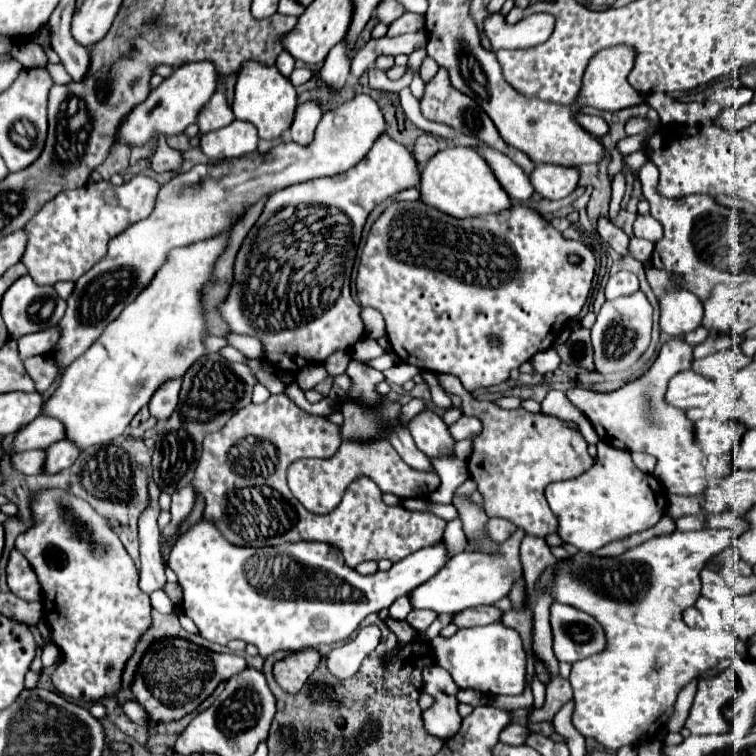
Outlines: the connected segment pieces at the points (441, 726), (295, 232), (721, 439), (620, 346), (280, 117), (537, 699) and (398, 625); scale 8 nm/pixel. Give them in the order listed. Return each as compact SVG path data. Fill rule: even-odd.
M438 665L424 668L424 692L434 696L434 706L422 712L424 726L432 736L448 738L452 732L458 732L462 716L458 714L458 694L450 674Z
M382 136L366 156L366 164L356 164L348 172L332 178L316 178L302 184L294 184L274 192L250 236L236 256L236 276L228 300L220 306L220 314L236 334L248 334L262 340L266 360L278 370L298 372L306 364L324 362L336 350L350 350L362 336L364 324L360 318L360 306L350 296L350 274L354 264L354 250L360 242L362 226L374 206L386 198L394 198L406 188L420 186L420 170L412 152L394 142L390 136ZM286 354L294 366L286 364Z
M700 418L696 422L696 442L708 456L724 456L732 452L736 440L740 440L744 432L746 426L736 420L722 422L716 418Z
M642 290L616 300L606 300L592 326L596 370L608 374L630 368L640 358L640 354L648 348L650 332L652 332L652 306Z
M246 60L236 74L232 110L238 120L254 124L262 140L276 140L284 130L290 128L294 120L296 90L292 82L278 72L276 66L266 66L254 60Z
M532 674L532 692L534 692L534 708L540 708L544 704L544 690L546 684L540 682L540 678L536 674Z
M388 618L386 620L386 624L388 624L388 628L392 628L392 632L398 632L398 636L400 636L400 642L404 644L404 642L408 642L408 640L412 640L414 636L416 636L416 630L412 630L412 626L406 622L406 620L392 620L392 618Z

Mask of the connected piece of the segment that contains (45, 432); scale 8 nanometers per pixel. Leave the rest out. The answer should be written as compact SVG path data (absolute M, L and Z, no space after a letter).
M40 414L34 422L22 428L14 440L14 450L22 452L24 448L48 448L56 440L64 438L64 424L56 418Z

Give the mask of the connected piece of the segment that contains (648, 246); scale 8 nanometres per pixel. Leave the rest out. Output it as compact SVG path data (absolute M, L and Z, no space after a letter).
M635 236L630 238L630 256L642 263L645 263L645 261L647 261L647 263L648 261L650 262L653 249L654 244L648 240L637 238Z

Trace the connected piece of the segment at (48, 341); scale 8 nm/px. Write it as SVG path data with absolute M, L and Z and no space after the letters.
M48 328L48 330L44 330L44 332L34 332L34 334L22 336L22 338L18 340L20 360L24 362L26 358L40 356L40 354L48 354L54 342L56 342L56 328Z

